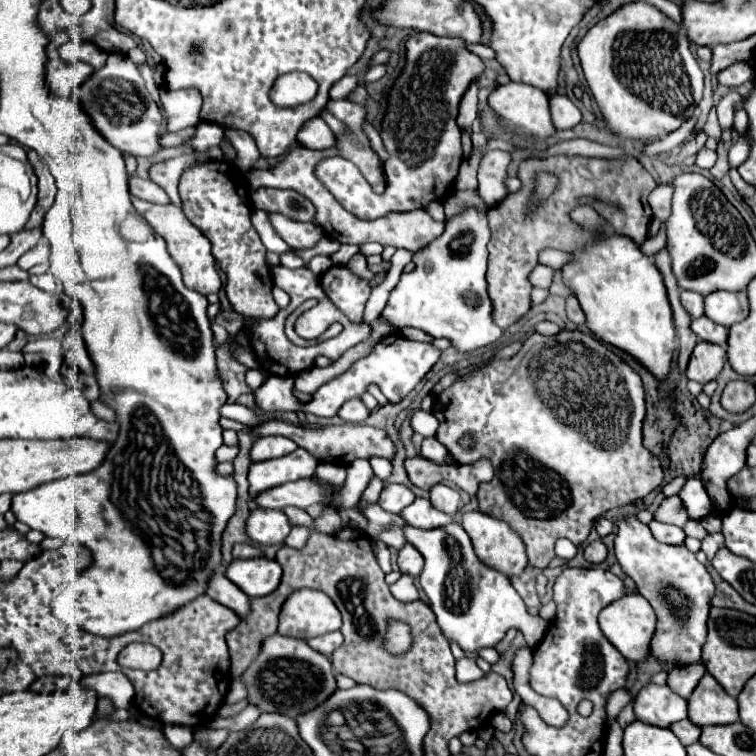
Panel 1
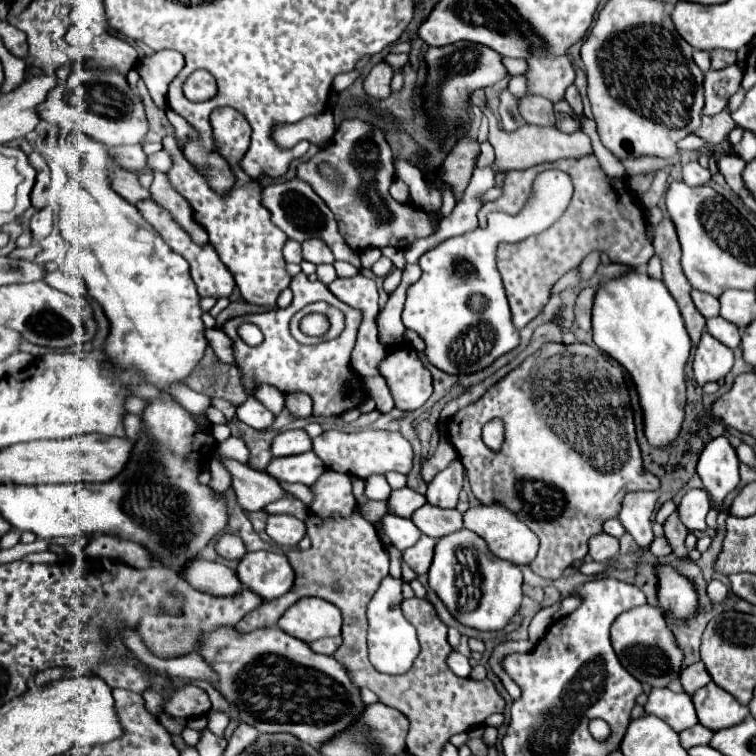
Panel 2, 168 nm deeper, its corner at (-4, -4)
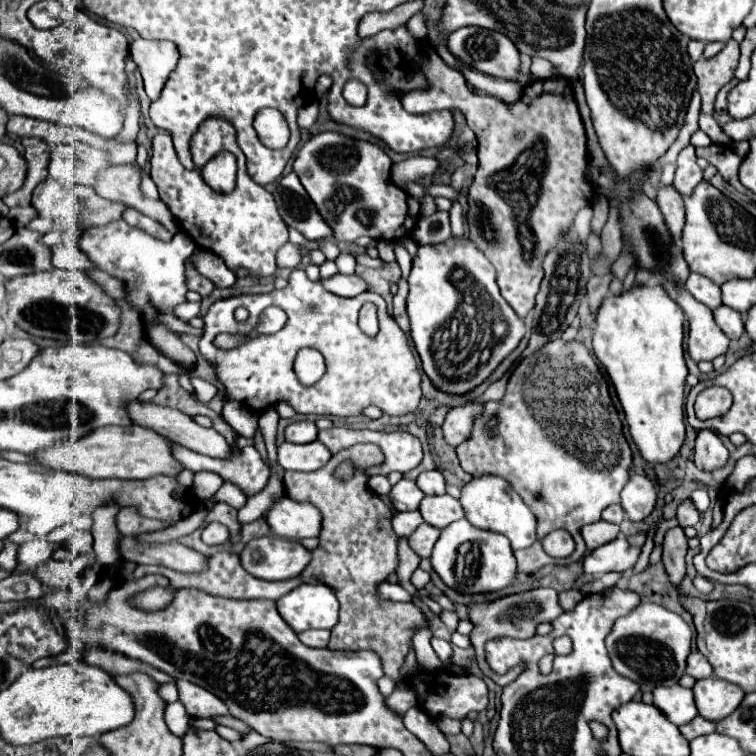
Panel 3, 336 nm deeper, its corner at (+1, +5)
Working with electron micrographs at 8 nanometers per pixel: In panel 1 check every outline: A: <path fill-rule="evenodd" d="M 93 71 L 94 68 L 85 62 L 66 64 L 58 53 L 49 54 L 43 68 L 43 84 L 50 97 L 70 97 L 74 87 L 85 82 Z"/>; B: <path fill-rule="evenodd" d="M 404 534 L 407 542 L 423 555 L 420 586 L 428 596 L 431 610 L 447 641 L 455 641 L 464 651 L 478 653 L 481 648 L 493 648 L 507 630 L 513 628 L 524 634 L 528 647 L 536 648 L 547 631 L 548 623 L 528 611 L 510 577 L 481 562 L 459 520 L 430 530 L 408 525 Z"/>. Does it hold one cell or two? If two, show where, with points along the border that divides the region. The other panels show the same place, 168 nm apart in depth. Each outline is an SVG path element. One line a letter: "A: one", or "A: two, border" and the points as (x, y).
A: one
B: one

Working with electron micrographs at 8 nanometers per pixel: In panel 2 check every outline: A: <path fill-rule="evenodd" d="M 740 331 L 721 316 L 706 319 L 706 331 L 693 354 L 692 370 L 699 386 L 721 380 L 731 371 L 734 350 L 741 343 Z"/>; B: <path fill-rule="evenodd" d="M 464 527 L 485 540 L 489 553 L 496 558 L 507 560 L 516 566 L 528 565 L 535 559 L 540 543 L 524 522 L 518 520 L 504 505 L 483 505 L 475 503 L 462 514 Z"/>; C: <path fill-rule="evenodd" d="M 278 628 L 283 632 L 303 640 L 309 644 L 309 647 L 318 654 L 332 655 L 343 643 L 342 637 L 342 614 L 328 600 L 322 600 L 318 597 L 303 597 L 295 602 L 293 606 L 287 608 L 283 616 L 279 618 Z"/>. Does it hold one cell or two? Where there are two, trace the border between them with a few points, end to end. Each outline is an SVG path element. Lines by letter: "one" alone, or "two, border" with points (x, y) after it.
A: two, border (705, 331), (719, 341), (733, 351)
B: one
C: two, border (339, 636), (320, 637), (309, 644)

